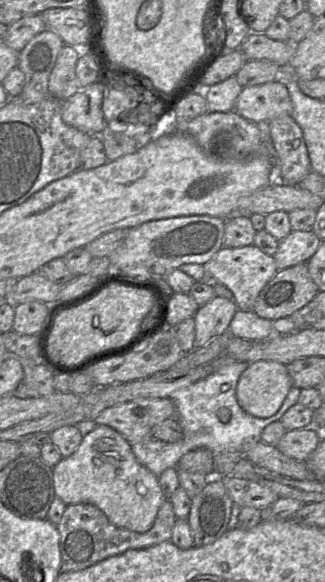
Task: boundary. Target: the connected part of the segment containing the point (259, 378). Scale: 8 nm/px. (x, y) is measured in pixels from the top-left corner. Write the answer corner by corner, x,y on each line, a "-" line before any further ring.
275,361
252,362
238,380
236,398
247,414
268,418
277,413
292,386
284,364

